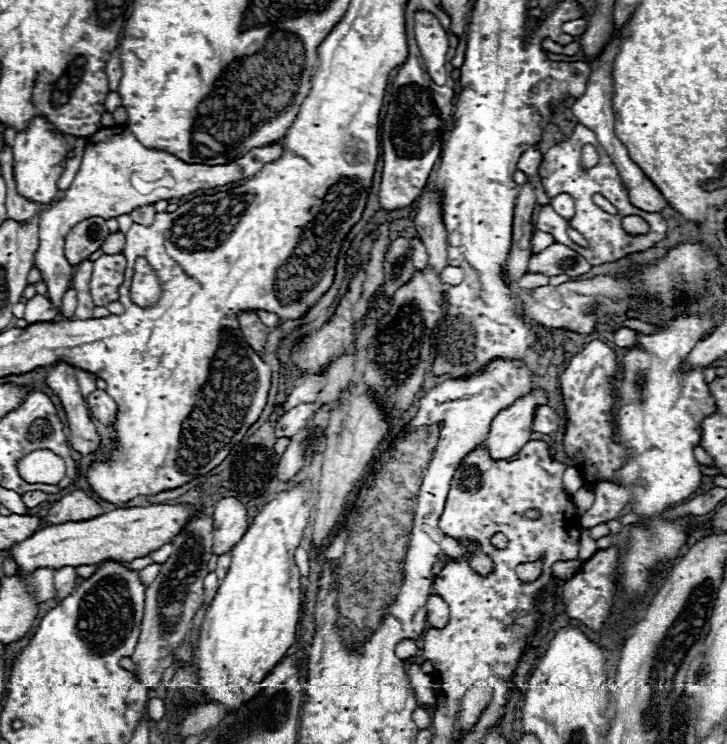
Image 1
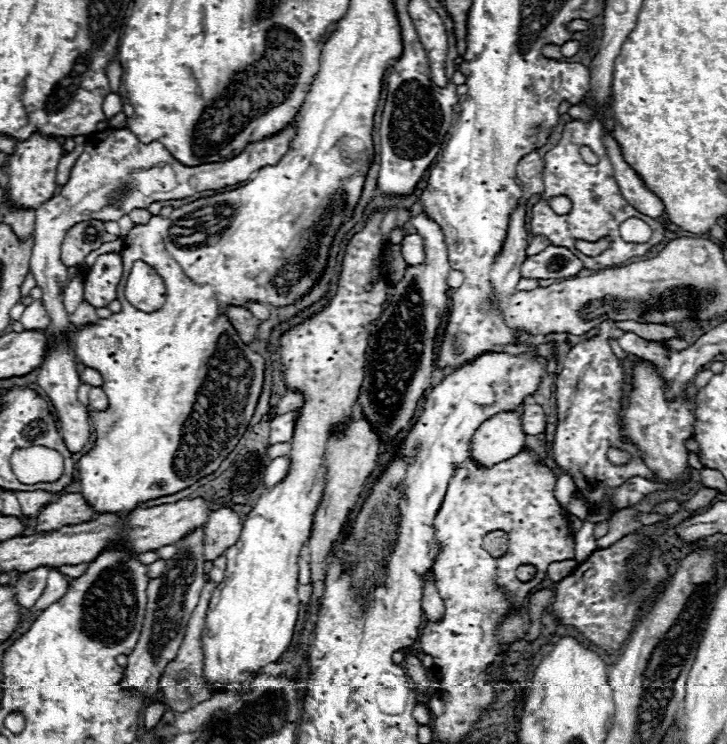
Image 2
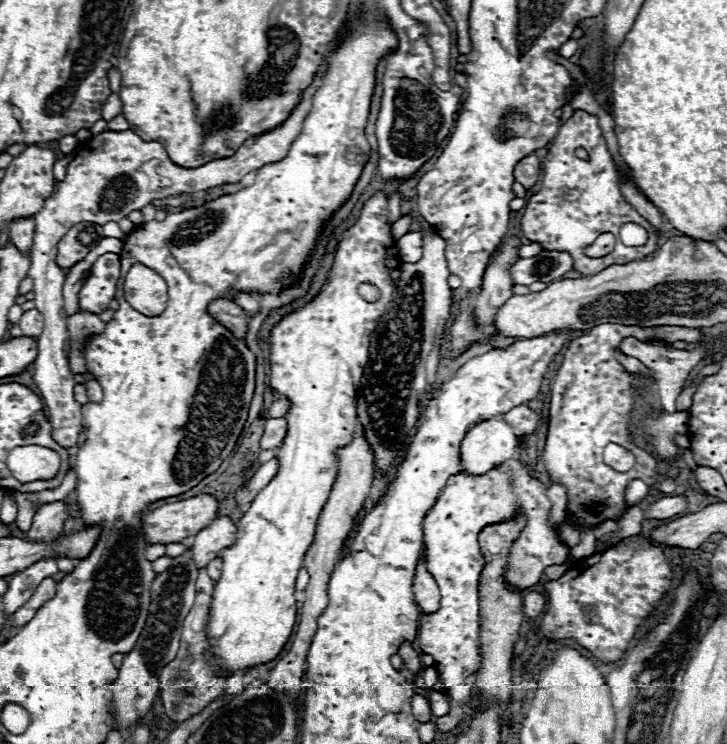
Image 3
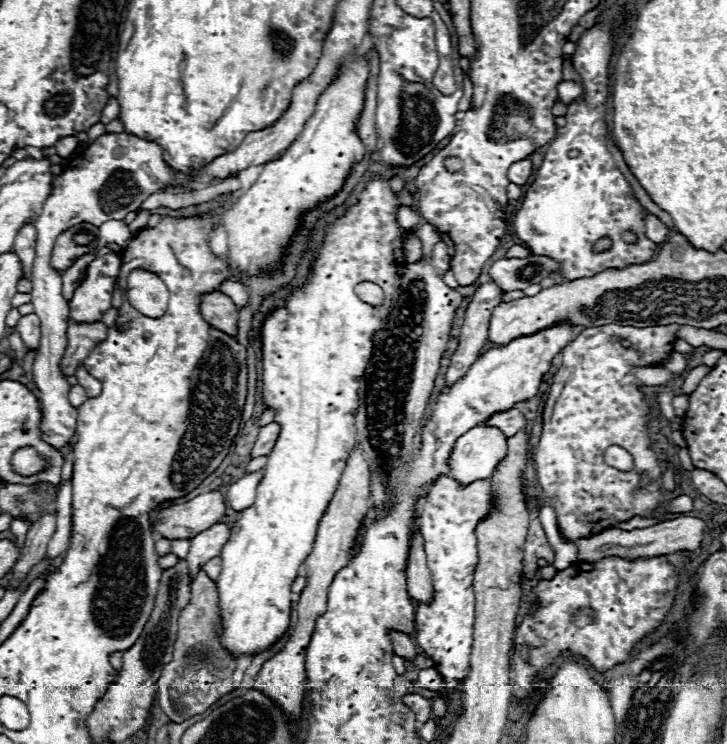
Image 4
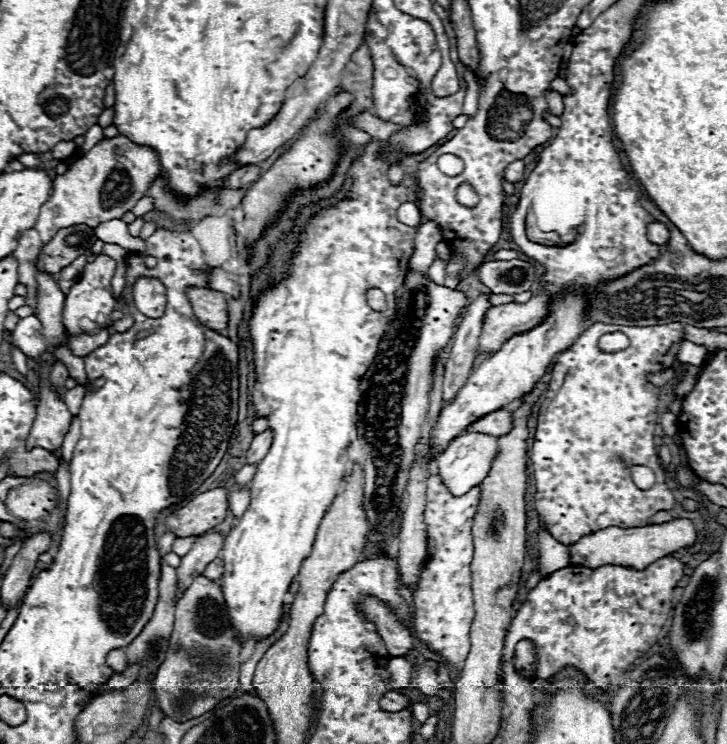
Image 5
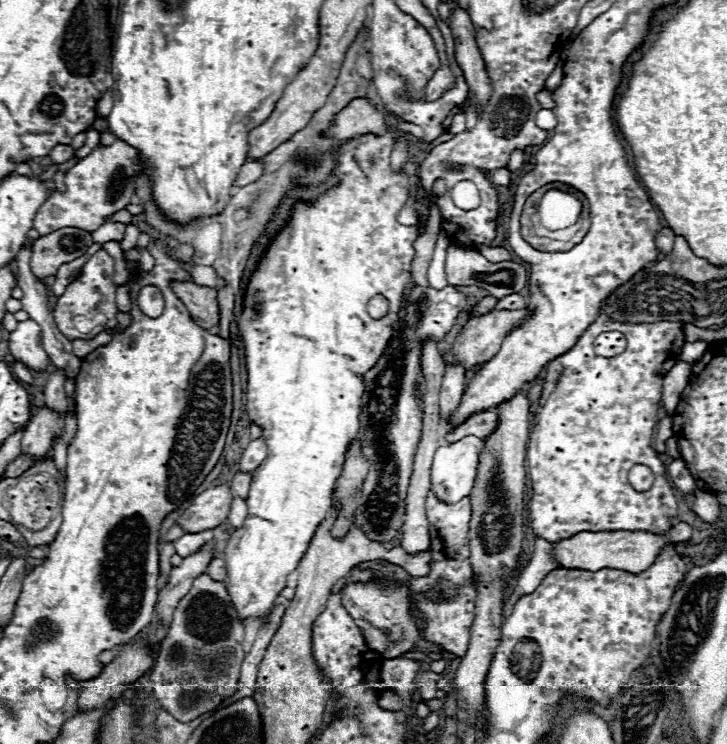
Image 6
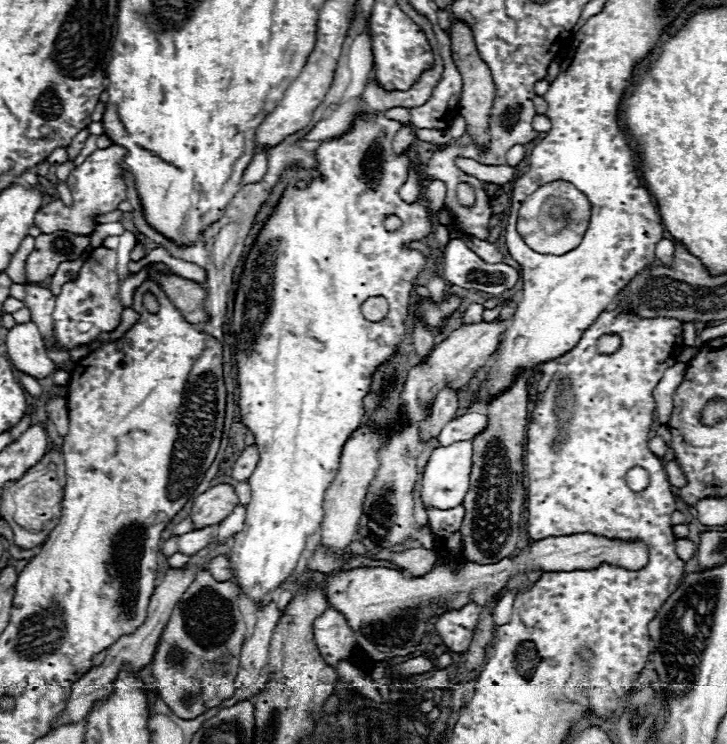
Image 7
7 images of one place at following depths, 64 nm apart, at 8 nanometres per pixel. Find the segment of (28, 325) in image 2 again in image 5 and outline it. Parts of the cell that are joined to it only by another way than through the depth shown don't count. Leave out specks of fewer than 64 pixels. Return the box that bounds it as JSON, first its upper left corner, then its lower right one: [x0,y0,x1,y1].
[12,314,44,360]

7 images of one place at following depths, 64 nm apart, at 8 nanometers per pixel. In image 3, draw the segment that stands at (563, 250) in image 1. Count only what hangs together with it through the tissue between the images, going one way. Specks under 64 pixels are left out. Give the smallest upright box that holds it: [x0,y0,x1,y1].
[512,252,574,284]

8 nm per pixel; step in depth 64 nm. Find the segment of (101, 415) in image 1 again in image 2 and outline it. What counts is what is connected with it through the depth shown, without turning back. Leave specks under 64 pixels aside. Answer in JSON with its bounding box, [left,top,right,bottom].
[90,388,108,410]

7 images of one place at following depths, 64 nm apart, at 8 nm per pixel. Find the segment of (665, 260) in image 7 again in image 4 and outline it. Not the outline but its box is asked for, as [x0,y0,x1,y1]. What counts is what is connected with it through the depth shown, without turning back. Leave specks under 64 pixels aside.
[646,212,668,244]

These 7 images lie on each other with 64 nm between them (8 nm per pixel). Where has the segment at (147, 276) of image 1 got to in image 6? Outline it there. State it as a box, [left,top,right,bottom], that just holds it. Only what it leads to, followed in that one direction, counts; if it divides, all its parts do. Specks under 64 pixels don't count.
[136,286,164,318]

